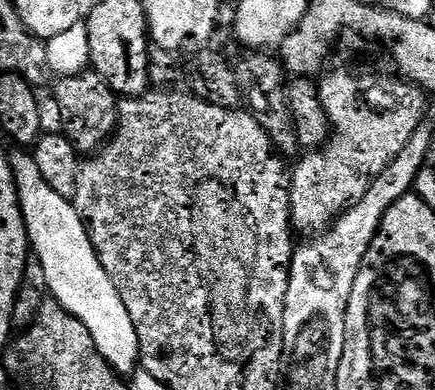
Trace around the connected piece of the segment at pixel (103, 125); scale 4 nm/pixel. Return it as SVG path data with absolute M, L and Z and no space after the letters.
M93 69L81 71L78 75L64 75L54 87L54 103L62 118L61 134L78 150L79 156L90 157L95 154L114 134L118 125L119 96Z

